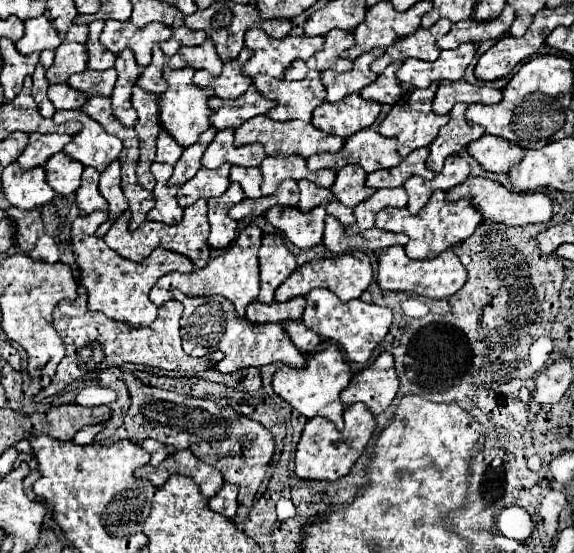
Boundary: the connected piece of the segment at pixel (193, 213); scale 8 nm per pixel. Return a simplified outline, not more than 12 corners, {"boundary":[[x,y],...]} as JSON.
{"boundary":[[206,199],[184,209],[180,225],[146,221],[128,229],[122,213],[104,241],[130,261],[152,249],[210,259]]}

